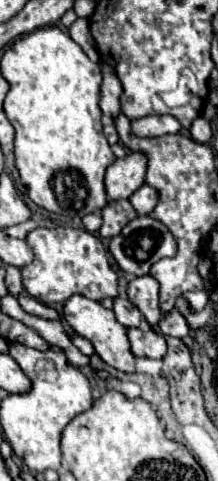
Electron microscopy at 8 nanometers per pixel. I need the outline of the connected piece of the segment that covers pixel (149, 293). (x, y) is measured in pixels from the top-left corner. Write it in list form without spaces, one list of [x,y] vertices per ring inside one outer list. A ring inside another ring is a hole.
[[[148,274],[140,278],[130,278],[126,294],[132,304],[138,306],[138,310],[144,314],[150,326],[158,326],[162,312],[158,308],[158,282]]]

